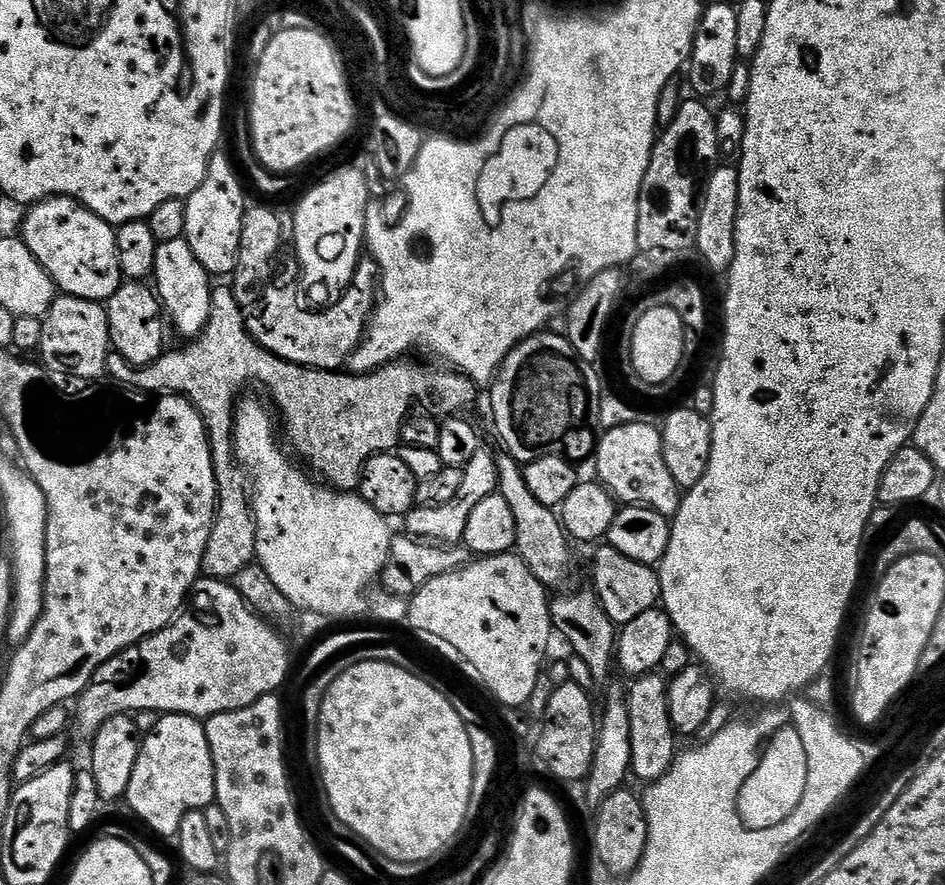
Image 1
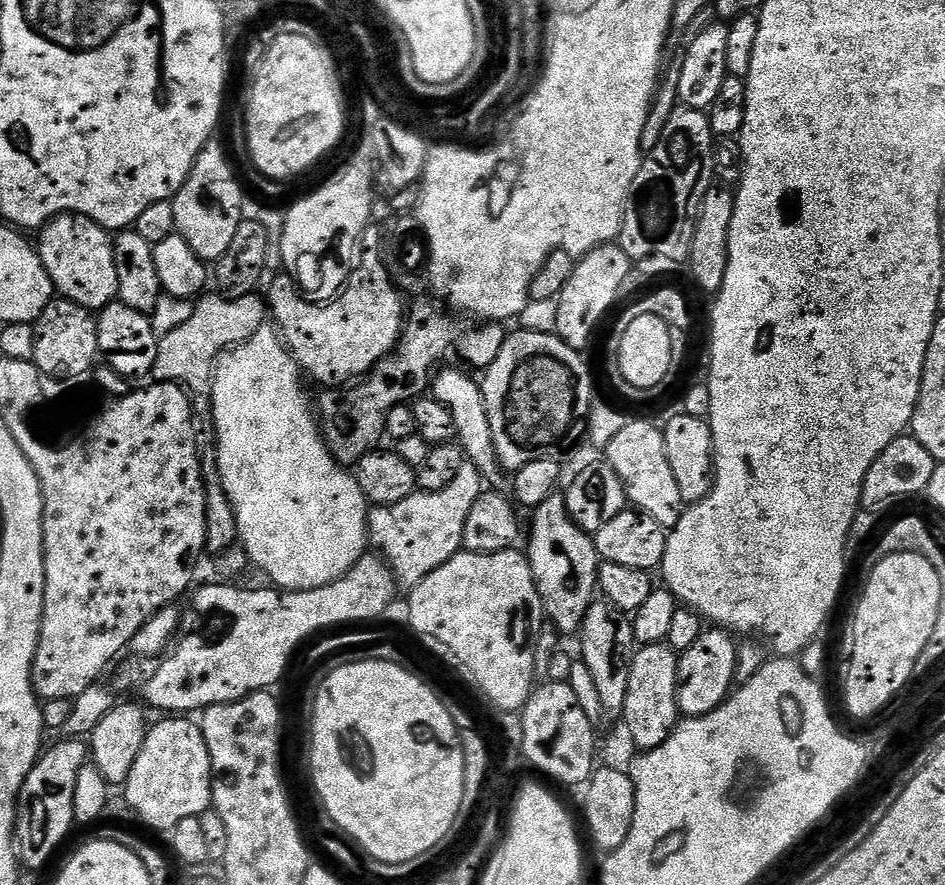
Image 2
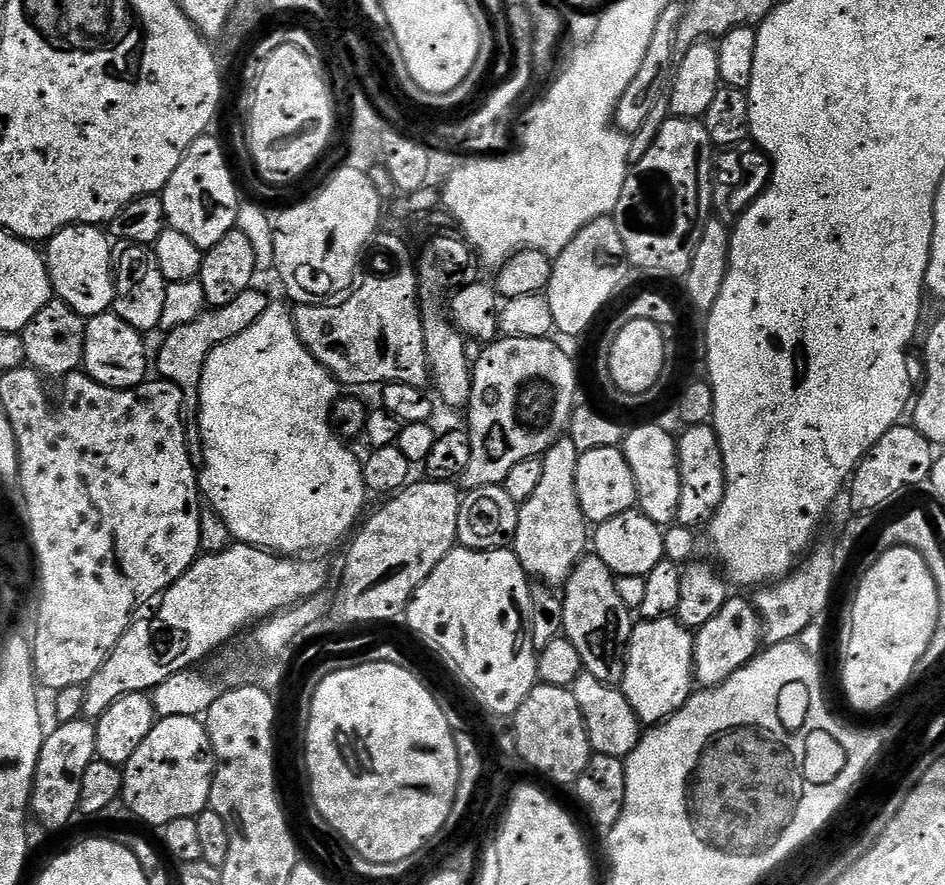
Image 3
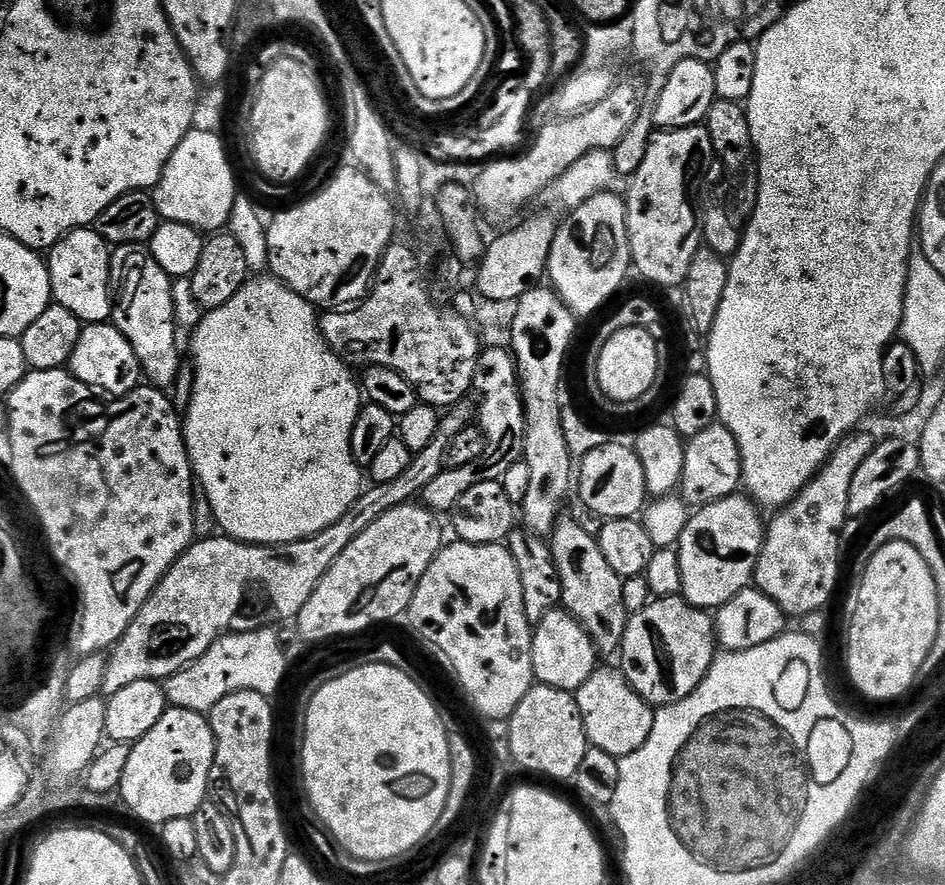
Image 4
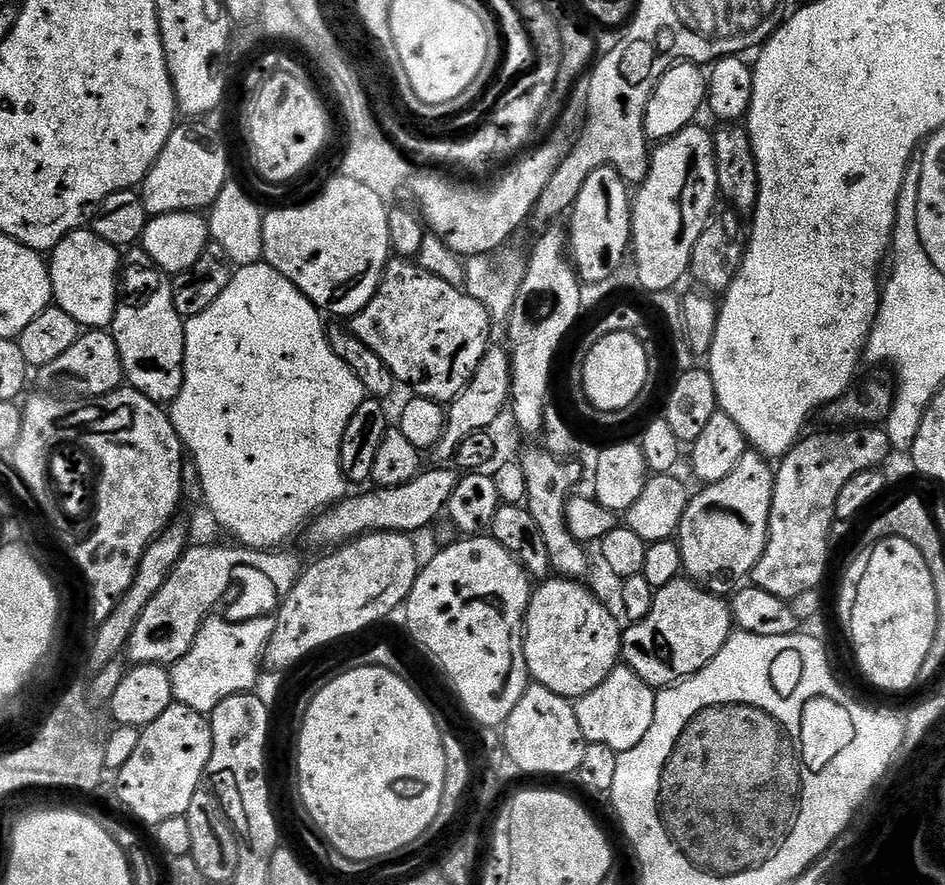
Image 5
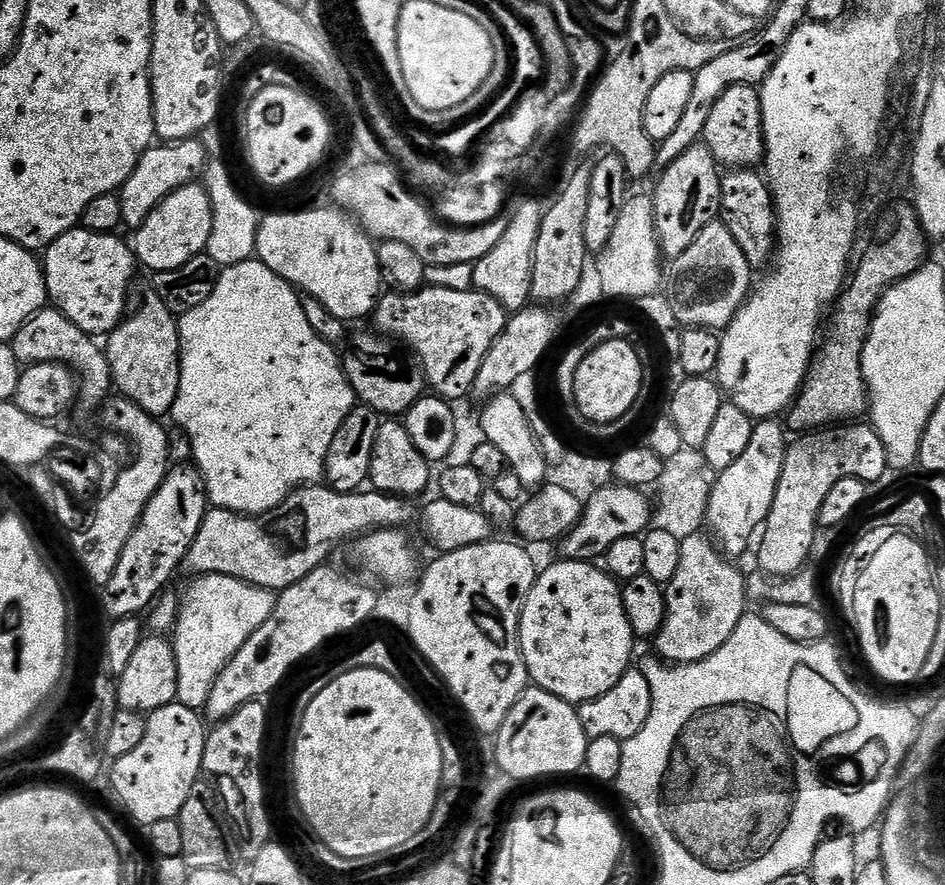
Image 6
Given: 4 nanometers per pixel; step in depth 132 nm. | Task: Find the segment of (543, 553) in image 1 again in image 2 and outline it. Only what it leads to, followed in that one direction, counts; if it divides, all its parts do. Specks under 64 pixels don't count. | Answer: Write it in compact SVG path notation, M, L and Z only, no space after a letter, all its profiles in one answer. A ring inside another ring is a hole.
M441 367L431 377L431 380L433 379L431 399L437 400L442 406L446 406L446 410L450 410L450 418L454 418L454 430L456 431L455 443L459 444L460 449L464 451L465 461L474 465L478 470L485 485L492 490L507 489L510 476L500 465L500 459L494 450L494 436L490 434L490 418L486 414L486 402L481 385L477 381L475 384L466 373L459 372L456 368L443 368Z

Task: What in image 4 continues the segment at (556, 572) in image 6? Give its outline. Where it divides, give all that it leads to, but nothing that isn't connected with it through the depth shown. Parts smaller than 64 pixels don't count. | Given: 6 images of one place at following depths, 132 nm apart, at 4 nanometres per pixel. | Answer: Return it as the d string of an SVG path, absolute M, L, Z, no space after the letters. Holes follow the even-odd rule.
M558 607L534 626L532 665L534 677L539 683L575 694L582 682L594 674L598 666L598 653L581 624L563 607Z

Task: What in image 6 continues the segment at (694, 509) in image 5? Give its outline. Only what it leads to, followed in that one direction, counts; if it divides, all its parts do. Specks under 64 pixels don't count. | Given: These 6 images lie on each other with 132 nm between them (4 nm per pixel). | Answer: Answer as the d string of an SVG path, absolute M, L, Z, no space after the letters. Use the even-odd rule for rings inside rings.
M776 418L761 419L753 425L746 452L713 481L705 523L707 529L714 532L712 536L715 543L729 559L738 560L747 550L752 536L754 538L768 520L782 466L785 465L787 445L788 438L783 423Z

